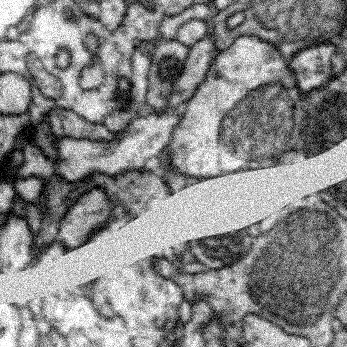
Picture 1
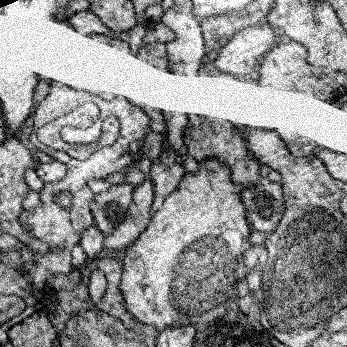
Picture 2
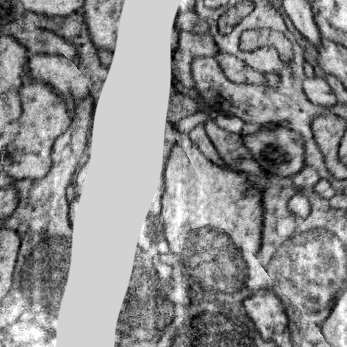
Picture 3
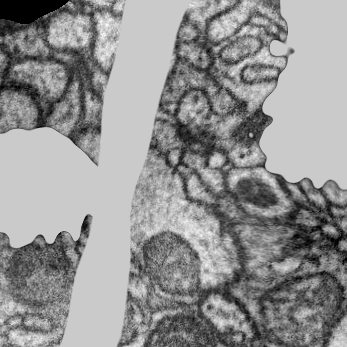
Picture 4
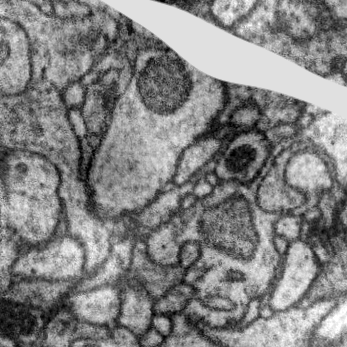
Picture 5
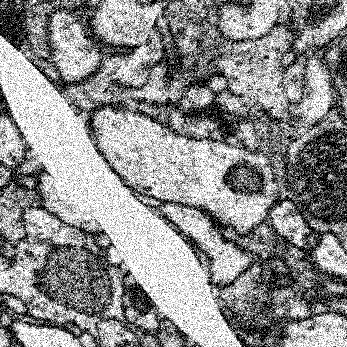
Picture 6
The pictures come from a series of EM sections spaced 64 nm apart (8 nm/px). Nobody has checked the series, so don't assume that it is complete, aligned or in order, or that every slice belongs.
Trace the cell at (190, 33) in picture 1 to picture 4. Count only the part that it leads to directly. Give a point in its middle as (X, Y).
(306, 220)

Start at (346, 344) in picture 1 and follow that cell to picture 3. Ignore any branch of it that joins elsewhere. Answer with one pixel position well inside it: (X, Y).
(21, 333)

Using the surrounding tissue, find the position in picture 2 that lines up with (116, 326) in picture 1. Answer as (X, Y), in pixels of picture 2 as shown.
(318, 56)

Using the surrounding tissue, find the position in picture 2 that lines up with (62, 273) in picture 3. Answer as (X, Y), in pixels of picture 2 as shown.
(307, 264)

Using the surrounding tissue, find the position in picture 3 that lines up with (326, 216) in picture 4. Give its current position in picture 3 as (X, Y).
(329, 178)

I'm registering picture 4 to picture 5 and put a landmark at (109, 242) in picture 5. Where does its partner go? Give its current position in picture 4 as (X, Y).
(86, 94)

